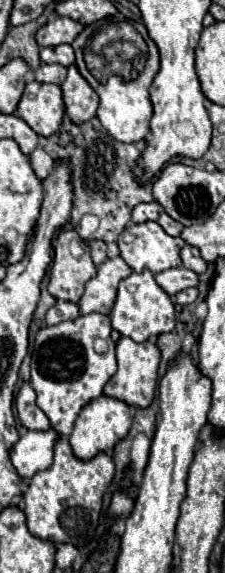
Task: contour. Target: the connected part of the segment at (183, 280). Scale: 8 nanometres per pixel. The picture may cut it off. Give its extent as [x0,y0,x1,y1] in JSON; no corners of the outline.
[156,267,200,295]

